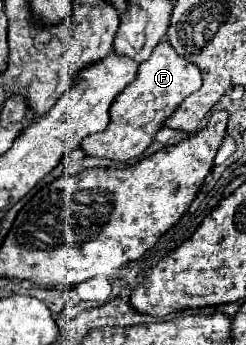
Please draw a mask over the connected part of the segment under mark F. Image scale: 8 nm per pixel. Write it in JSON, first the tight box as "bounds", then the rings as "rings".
{"bounds":[80,41,202,161],"rings":[[[162,41],[152,51],[152,57],[138,67],[138,77],[132,87],[126,87],[110,109],[110,125],[102,133],[94,133],[82,139],[80,147],[92,157],[110,157],[128,161],[142,155],[156,133],[164,127],[164,121],[176,111],[176,107],[202,85],[202,75],[196,63],[180,57],[168,41]]]}

